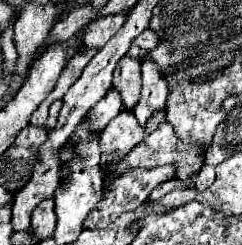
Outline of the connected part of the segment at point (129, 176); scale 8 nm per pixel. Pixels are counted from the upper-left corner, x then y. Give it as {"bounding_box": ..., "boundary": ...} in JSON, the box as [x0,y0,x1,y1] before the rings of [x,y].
{"bounding_box":[84,154,176,228],"boundary":[[[114,154],[108,158],[108,164],[112,164],[112,168],[102,170],[102,178],[104,178],[104,198],[94,206],[94,210],[88,214],[88,218],[84,220],[84,228],[106,228],[108,224],[112,224],[122,212],[128,210],[136,210],[140,204],[146,202],[148,194],[166,180],[176,178],[176,164],[168,164],[168,166],[156,166],[156,168],[128,168],[124,174],[116,174],[116,166],[122,158],[114,158]]]}

